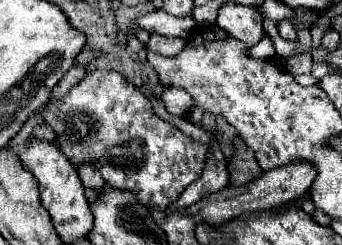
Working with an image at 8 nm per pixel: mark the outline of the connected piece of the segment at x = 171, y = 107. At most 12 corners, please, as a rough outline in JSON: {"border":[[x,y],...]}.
{"border":[[164,88],[162,102],[170,114],[186,118],[194,106],[188,92]]}

